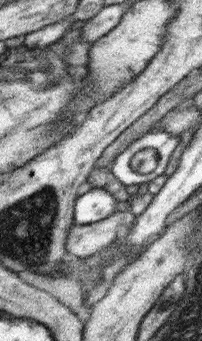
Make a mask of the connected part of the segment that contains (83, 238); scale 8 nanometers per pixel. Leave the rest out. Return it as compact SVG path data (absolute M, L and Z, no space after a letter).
M114 212L103 220L86 225L72 226L66 234L66 254L87 258L101 248L116 241L119 226L133 224L135 216L130 212Z

